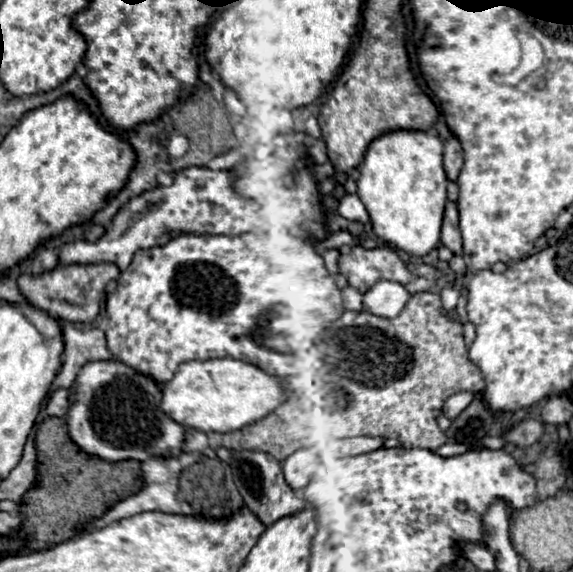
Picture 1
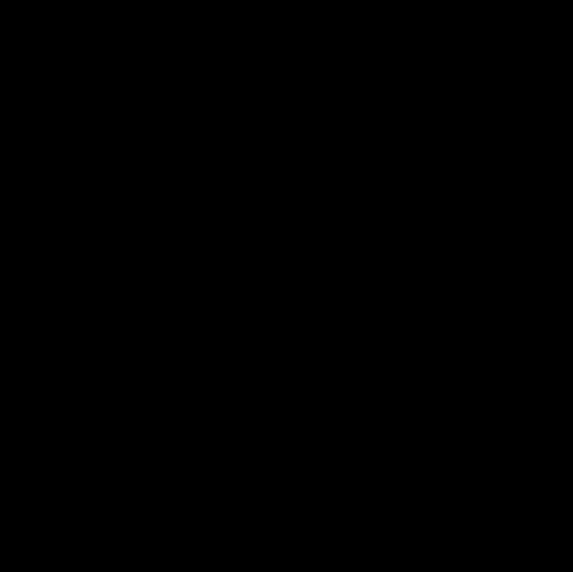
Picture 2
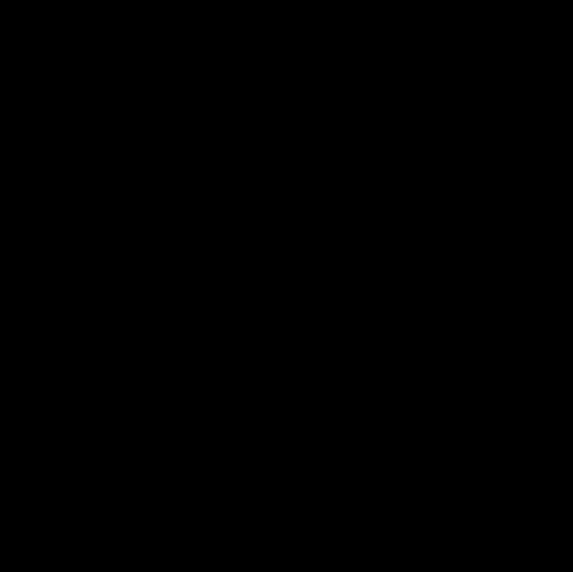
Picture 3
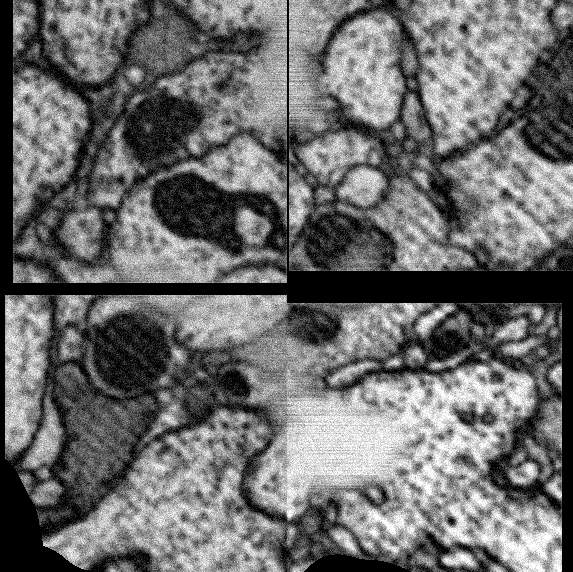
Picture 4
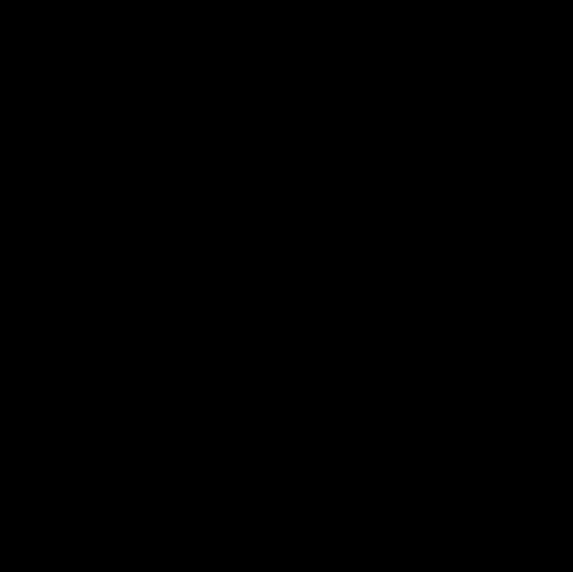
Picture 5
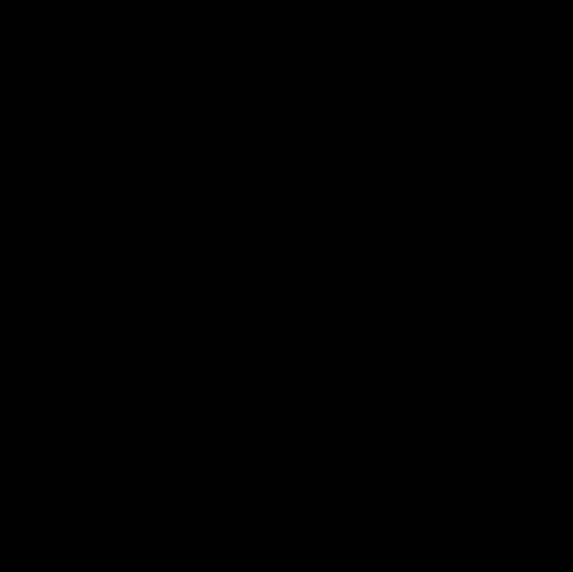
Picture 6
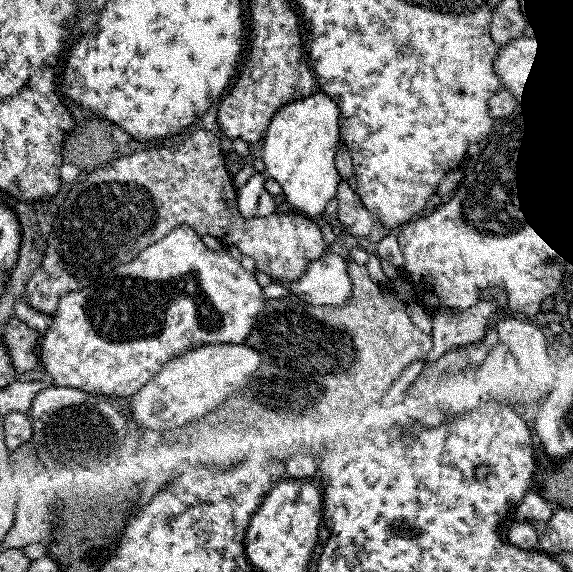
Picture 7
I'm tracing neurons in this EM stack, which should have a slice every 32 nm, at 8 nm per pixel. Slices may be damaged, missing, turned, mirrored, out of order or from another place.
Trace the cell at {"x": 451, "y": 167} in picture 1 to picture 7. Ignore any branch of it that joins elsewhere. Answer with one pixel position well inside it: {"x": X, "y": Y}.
{"x": 344, "y": 164}

